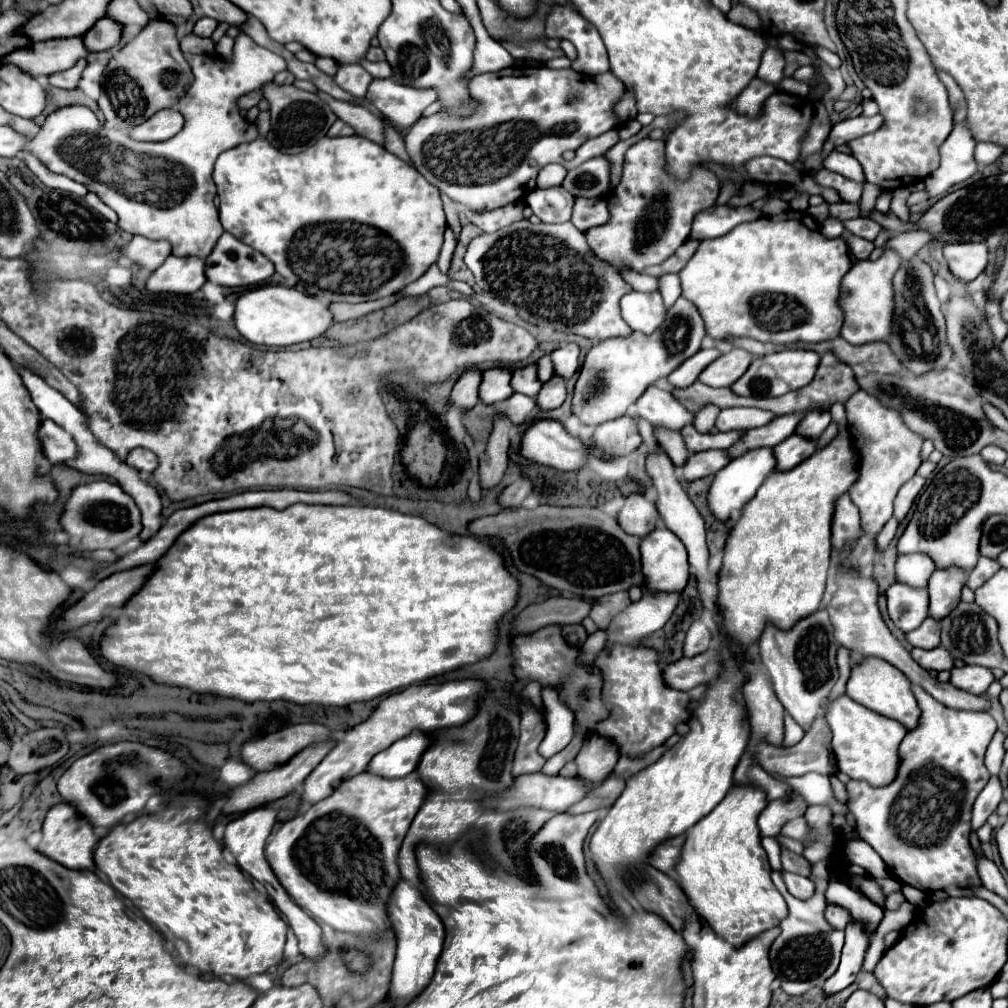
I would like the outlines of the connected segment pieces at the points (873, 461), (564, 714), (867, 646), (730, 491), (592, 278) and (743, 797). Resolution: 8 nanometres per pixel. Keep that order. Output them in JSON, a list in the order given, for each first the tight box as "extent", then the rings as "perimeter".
[{"extent":[846,390,924,536],"perimeter":[[[858,390],[846,402],[846,416],[848,432],[852,434],[852,442],[860,456],[860,478],[848,494],[860,510],[864,534],[876,536],[892,518],[892,502],[900,486],[916,474],[920,466],[920,448],[924,440],[918,434],[910,432],[906,424],[902,424],[898,412],[890,412],[890,408],[878,404],[874,396],[866,396],[866,392],[862,390]]]},{"extent":[538,688,572,758],"perimeter":[[[552,688],[542,690],[546,736],[538,746],[544,758],[550,758],[564,750],[572,740],[572,712],[558,700],[558,692]]]},{"extent":[828,566,988,710],"perimeter":[[[840,566],[836,570],[836,584],[838,590],[834,592],[830,604],[828,604],[828,612],[830,612],[830,620],[834,624],[834,636],[838,636],[840,644],[848,650],[854,650],[862,656],[874,656],[874,658],[882,658],[886,662],[890,662],[892,666],[896,666],[900,672],[906,674],[906,678],[912,684],[922,686],[932,698],[936,698],[938,702],[950,706],[950,708],[958,708],[958,710],[984,710],[988,706],[988,702],[980,696],[974,696],[970,692],[962,692],[958,688],[954,688],[948,682],[938,682],[936,678],[932,678],[912,656],[908,650],[904,650],[904,646],[892,636],[892,632],[888,630],[888,626],[884,624],[880,610],[878,610],[878,588],[876,582],[868,576],[862,576],[850,568]]]},{"extent":[708,448,776,520],"perimeter":[[[754,448],[750,452],[744,452],[742,456],[734,458],[722,472],[716,474],[714,484],[708,494],[708,506],[714,512],[718,520],[728,520],[734,510],[742,510],[744,504],[756,494],[756,490],[762,486],[766,476],[776,468],[776,458],[772,448]]]},{"extent":[464,220,632,342],"perimeter":[[[520,220],[494,234],[480,234],[470,242],[464,262],[482,290],[526,308],[554,330],[574,332],[598,342],[632,334],[620,316],[620,298],[632,292],[632,286],[622,280],[614,266],[594,256],[586,236],[572,222],[532,224]]]},{"extent":[676,788,788,948],"perimeter":[[[758,788],[730,790],[706,818],[692,826],[682,848],[682,864],[676,868],[678,884],[700,918],[736,948],[778,926],[788,914],[782,894],[770,880],[772,868],[758,838],[758,824],[754,824],[754,816],[766,804]]]}]

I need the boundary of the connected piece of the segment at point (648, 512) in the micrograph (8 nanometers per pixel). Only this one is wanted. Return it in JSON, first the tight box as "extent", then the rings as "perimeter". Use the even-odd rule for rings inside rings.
{"extent":[618,494,658,538],"perimeter":[[[630,494],[624,500],[618,522],[624,528],[624,532],[644,538],[654,530],[656,518],[658,518],[658,510],[650,500],[646,500],[642,494]]]}

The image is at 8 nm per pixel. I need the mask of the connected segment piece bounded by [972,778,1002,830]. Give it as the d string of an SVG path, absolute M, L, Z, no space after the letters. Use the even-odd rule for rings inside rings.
M990 778L990 782L984 786L984 790L978 794L972 810L972 830L978 830L988 816L998 808L1002 800L1002 786L998 786L998 778Z

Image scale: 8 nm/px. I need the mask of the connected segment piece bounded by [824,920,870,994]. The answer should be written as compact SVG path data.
M858 920L848 922L846 942L844 942L844 950L842 950L842 962L840 962L836 974L830 976L830 980L826 980L826 984L824 984L826 994L840 992L856 980L858 972L862 970L862 962L864 962L868 944L870 944L870 934L866 932L864 924Z

